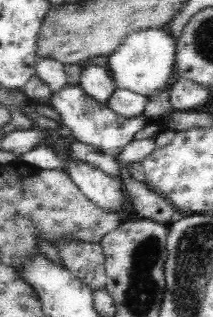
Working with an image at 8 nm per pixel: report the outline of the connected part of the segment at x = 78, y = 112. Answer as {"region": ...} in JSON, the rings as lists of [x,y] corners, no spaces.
{"region":[[[69,83],[52,94],[52,108],[58,112],[60,123],[68,127],[76,142],[90,144],[98,152],[116,159],[119,153],[132,141],[134,135],[144,129],[147,118],[140,116],[126,119],[103,107],[97,100],[92,99],[80,86],[70,86]]]}

